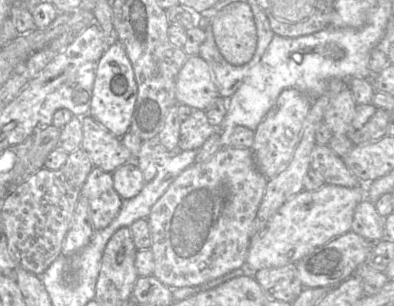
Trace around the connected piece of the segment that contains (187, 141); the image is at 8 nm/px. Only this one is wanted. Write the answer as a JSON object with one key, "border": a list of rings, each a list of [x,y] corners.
{"border":[[[193,109],[190,117],[182,121],[180,125],[178,148],[182,151],[198,151],[205,141],[217,130],[208,122],[205,111]]]}

